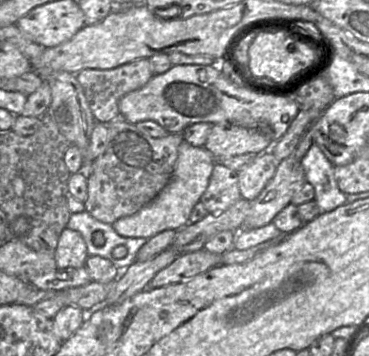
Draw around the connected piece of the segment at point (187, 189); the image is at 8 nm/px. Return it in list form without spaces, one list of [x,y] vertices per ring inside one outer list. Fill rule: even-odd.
[[[184,140],[178,150],[175,170],[165,188],[135,214],[118,219],[113,224],[114,230],[123,237],[150,239],[162,231],[183,228],[208,187],[214,165],[215,159],[204,147],[193,146]]]

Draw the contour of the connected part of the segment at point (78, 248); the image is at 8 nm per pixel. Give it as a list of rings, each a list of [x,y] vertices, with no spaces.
[[[65,228],[58,240],[55,259],[58,269],[84,267],[89,254],[82,235]]]

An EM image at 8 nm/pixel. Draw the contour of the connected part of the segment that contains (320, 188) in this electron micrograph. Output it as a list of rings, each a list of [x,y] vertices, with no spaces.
[[[313,143],[301,160],[306,182],[314,187],[320,214],[330,212],[346,204],[346,194],[338,187],[334,165],[327,159],[316,143]]]

